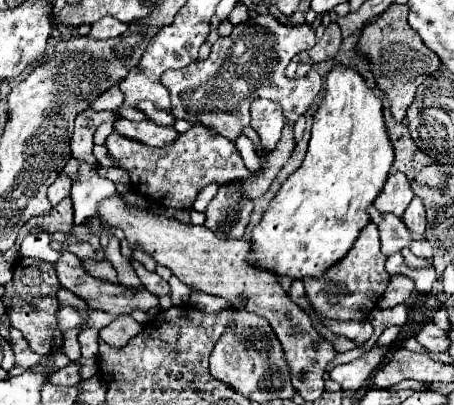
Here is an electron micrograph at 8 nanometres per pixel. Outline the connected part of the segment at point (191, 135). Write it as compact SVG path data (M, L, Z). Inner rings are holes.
M194 125L190 131L180 133L174 139L174 143L160 149L148 147L114 131L106 139L106 149L114 165L130 175L134 189L140 189L140 185L146 183L146 193L150 197L160 197L162 205L172 209L190 209L198 191L208 183L226 185L234 179L250 175L250 171L244 167L244 161L236 145L230 143L226 137L212 137L208 129L202 125Z

